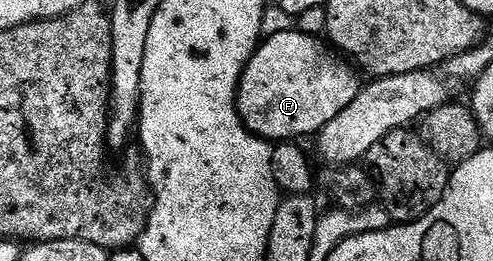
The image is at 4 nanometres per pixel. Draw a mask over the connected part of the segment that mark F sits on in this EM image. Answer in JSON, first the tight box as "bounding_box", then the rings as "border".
{"bounding_box":[238,30,359,142],"border":[[[297,30],[268,36],[259,43],[253,58],[246,63],[245,70],[238,77],[238,117],[248,131],[271,142],[294,142],[299,139],[297,136],[313,137],[358,97],[359,73],[341,55],[335,54],[325,43],[322,45],[319,37],[306,36]]]}

